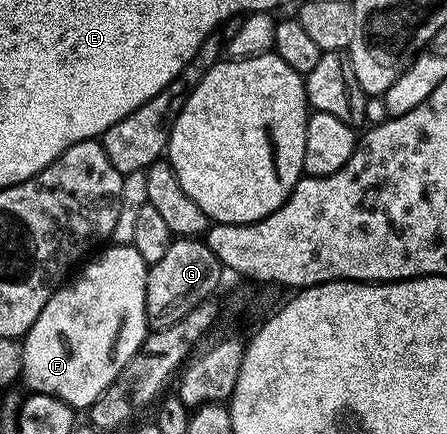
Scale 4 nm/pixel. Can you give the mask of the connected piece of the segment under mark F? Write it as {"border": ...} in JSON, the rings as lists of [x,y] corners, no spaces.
{"border":[[[112,244],[97,260],[91,260],[89,259],[83,265],[84,269],[81,267],[75,273],[76,280],[74,276],[60,285],[60,289],[52,295],[50,302],[46,302],[46,306],[42,306],[42,314],[38,314],[38,318],[34,318],[34,326],[30,326],[30,330],[22,338],[22,384],[28,387],[27,391],[32,394],[41,392],[47,396],[58,396],[77,410],[87,410],[92,407],[93,402],[108,389],[110,382],[114,382],[114,378],[118,378],[122,366],[126,366],[126,362],[130,362],[130,358],[134,358],[134,354],[138,354],[142,342],[150,331],[146,314],[146,278],[150,265],[144,261],[142,254],[138,254],[138,250],[130,244]]]}

